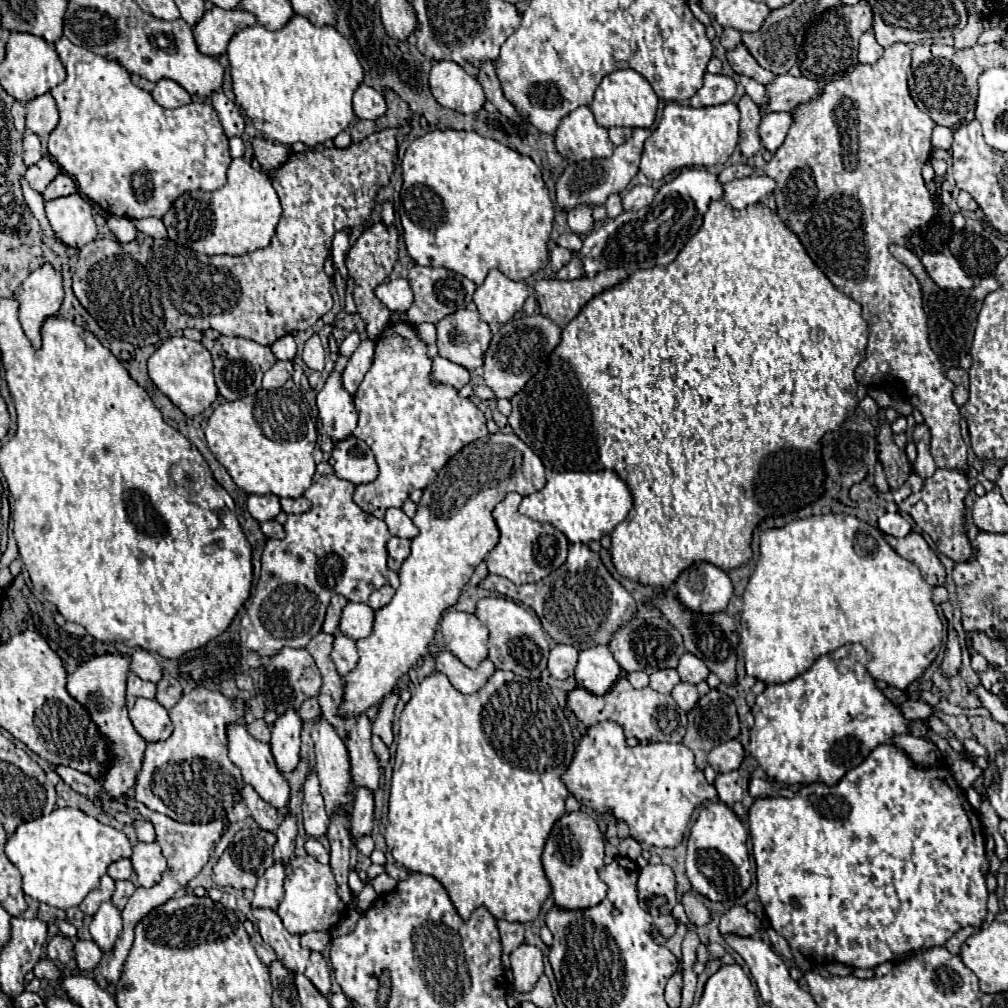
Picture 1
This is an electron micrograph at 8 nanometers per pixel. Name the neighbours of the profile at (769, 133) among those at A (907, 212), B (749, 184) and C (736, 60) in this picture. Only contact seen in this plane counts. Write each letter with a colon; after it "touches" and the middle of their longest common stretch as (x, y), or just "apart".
A: touches (786, 133)
B: apart
C: apart

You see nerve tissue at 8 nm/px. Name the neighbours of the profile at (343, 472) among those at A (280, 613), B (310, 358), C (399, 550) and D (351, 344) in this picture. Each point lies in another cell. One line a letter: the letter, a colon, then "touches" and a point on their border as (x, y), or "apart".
A: touches (344, 479)
B: apart
C: apart
D: apart

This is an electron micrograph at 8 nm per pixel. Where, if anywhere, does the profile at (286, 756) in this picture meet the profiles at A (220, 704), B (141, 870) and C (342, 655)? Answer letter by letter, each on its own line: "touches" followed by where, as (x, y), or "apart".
A: apart
B: apart
C: apart

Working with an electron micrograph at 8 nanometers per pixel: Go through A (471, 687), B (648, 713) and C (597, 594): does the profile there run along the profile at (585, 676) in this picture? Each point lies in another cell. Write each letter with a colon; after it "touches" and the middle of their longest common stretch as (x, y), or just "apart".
A: apart
B: touches (599, 694)
C: touches (593, 646)

